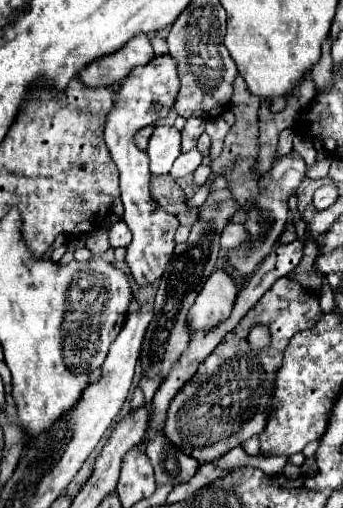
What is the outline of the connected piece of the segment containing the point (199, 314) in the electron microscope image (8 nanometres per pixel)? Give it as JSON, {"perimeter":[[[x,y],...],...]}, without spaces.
{"perimeter":[[[215,269],[189,311],[191,329],[193,331],[207,329],[207,327],[219,325],[223,319],[227,319],[233,309],[237,291],[239,289],[235,287],[235,281],[229,279],[229,275],[225,275],[225,271]]]}

